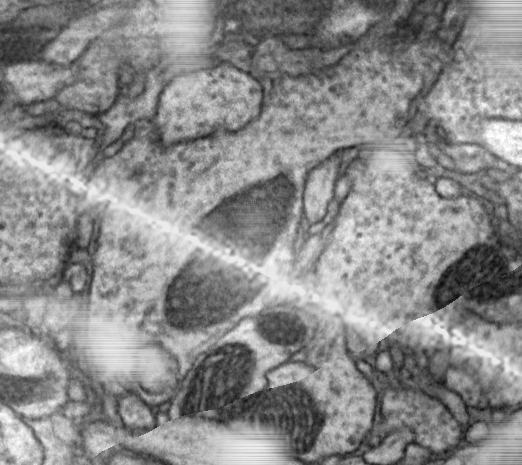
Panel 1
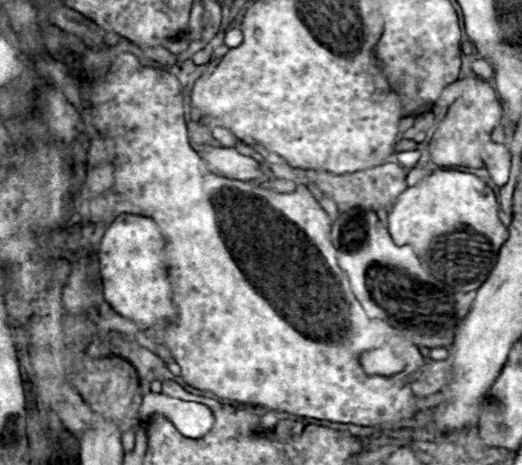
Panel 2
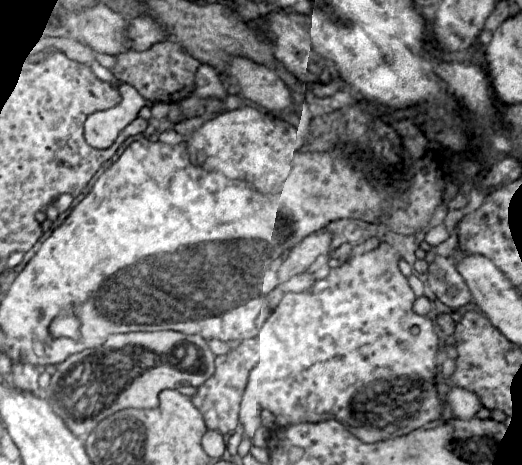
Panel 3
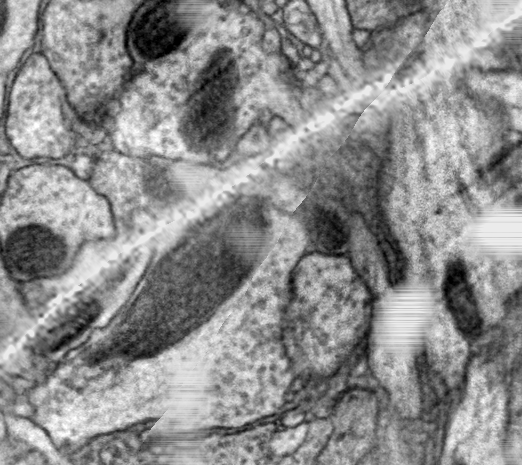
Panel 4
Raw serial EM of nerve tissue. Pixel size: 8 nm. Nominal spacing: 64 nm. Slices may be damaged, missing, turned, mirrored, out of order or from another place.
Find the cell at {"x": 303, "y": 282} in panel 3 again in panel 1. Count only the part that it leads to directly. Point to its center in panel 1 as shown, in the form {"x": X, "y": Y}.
{"x": 305, "y": 259}

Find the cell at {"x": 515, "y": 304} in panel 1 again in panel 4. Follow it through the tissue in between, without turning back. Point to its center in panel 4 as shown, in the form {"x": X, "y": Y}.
{"x": 199, "y": 78}

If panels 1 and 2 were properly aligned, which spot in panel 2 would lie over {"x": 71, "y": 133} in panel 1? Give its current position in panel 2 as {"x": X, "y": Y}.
{"x": 154, "y": 406}

